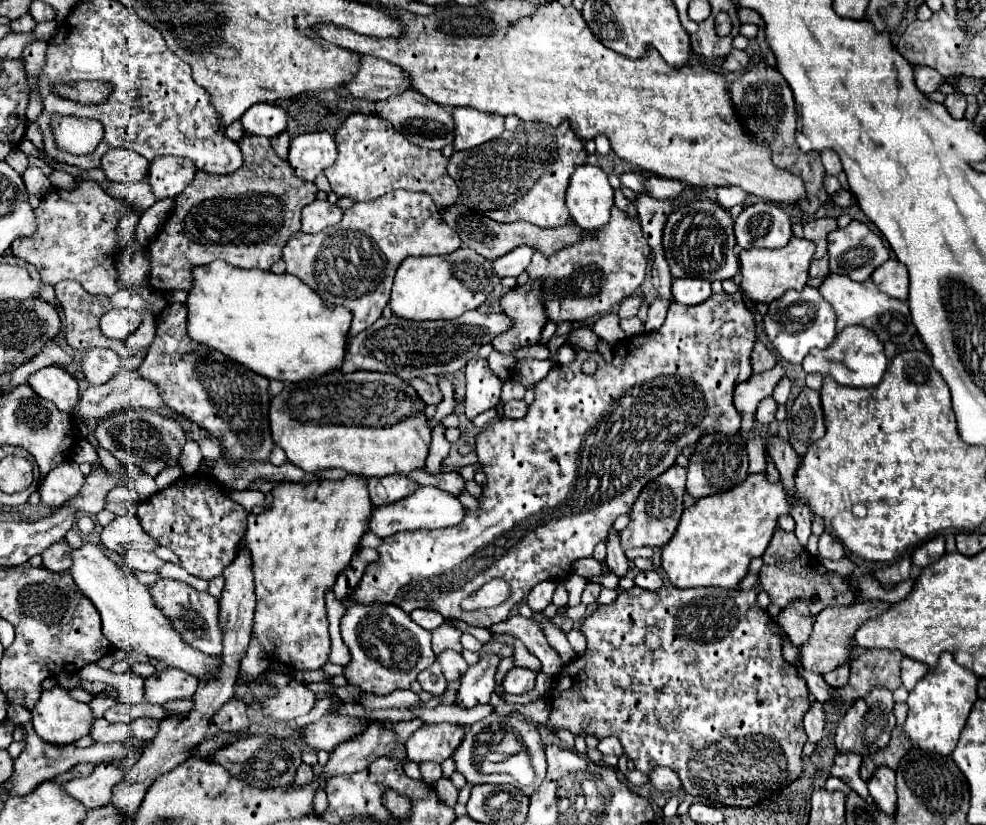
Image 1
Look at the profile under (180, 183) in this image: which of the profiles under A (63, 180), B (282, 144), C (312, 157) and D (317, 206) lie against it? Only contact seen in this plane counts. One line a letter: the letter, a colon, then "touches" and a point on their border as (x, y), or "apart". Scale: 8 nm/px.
A: apart
B: apart
C: apart
D: apart

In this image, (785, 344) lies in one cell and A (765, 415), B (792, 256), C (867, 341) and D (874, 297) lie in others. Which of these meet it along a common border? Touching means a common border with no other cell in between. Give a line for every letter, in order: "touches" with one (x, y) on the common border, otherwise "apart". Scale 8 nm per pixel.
A: apart
B: touches (791, 290)
C: touches (820, 349)
D: touches (831, 307)

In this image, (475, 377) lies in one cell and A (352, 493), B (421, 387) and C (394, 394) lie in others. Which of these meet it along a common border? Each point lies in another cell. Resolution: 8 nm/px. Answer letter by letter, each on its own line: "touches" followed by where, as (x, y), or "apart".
A: apart
B: apart
C: apart

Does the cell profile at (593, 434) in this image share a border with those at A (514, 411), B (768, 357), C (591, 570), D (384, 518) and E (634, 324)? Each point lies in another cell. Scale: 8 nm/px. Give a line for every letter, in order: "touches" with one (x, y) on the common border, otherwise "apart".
A: touches (517, 418)
B: touches (750, 356)
C: touches (578, 559)
D: touches (428, 528)
E: touches (635, 335)

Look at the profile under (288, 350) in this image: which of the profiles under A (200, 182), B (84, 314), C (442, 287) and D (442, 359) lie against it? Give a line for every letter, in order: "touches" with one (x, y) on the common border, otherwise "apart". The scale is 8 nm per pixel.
A: touches (225, 261)
B: apart
C: apart
D: touches (343, 356)

